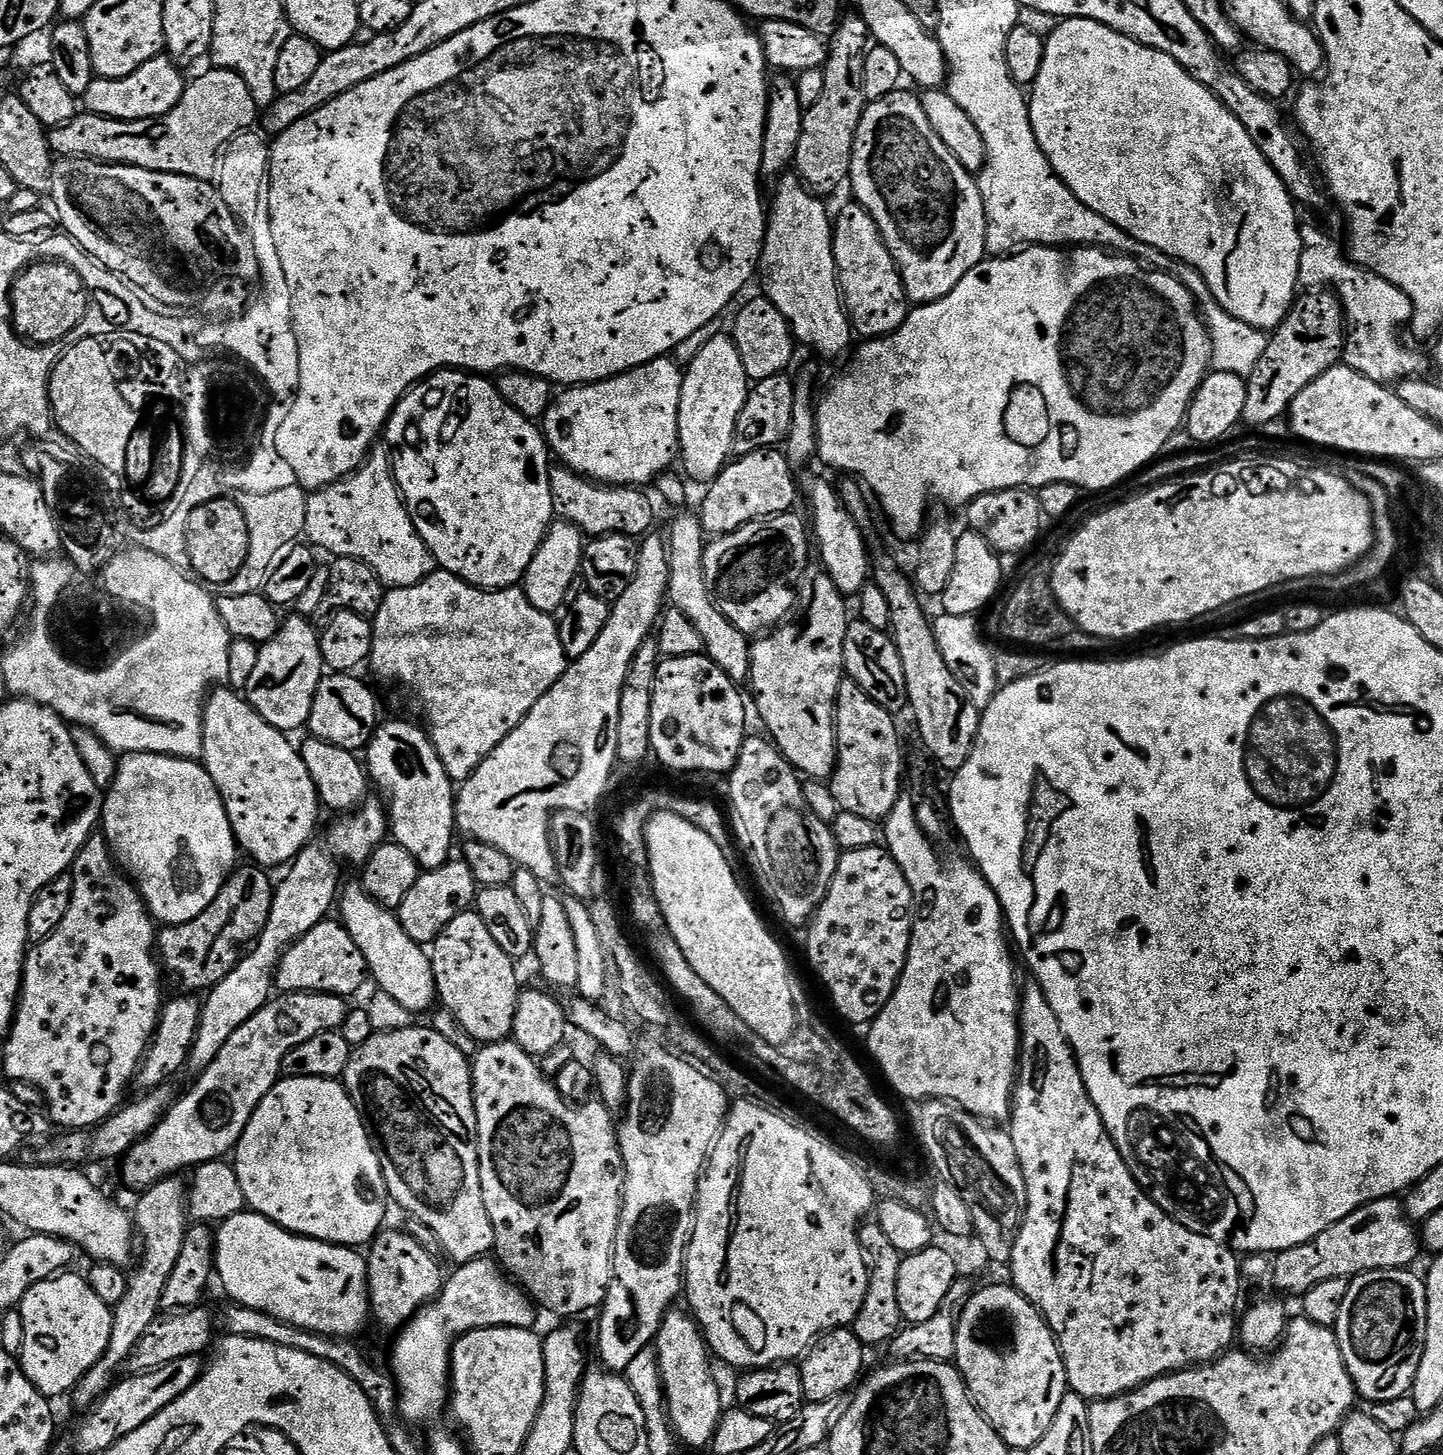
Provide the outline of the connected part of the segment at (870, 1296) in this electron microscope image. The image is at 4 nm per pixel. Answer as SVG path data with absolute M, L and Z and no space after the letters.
M865 1223L860 1233L861 1243L864 1245L865 1249L871 1252L870 1271L868 1274L868 1293L862 1302L862 1310L858 1310L856 1319L852 1321L850 1327L852 1333L854 1333L865 1346L872 1346L872 1344L887 1345L900 1333L900 1329L904 1324L902 1306L900 1306L898 1302L898 1276L902 1253L896 1249L894 1242L890 1242L890 1238L880 1229L879 1223Z

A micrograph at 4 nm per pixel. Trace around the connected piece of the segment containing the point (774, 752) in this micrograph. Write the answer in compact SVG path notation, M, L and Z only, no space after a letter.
M749 735L745 739L738 762L727 777L728 800L732 803L730 828L742 852L744 847L749 862L756 867L761 890L776 903L781 918L788 924L804 926L826 898L842 853L836 846L829 824L822 822L822 818L810 810L808 799L804 796L804 784L796 769L771 739L761 736Z

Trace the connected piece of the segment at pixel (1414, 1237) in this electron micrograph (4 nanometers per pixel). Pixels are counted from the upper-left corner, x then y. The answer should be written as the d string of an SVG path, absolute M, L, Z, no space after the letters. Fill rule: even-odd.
M1396 1198L1375 1200L1354 1210L1354 1214L1342 1218L1342 1222L1334 1222L1310 1242L1275 1253L1270 1280L1276 1283L1278 1291L1300 1298L1318 1286L1318 1282L1326 1282L1326 1278L1351 1278L1387 1268L1407 1269L1419 1252L1422 1252L1422 1240L1403 1203Z

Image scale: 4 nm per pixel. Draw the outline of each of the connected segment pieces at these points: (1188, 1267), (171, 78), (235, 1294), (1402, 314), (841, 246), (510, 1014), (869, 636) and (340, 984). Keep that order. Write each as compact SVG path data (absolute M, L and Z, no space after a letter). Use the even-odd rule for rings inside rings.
M1035 982L1029 984L1028 989L1026 987L1023 989L1020 998L1020 1058L1010 1113L1010 1131L1014 1150L1018 1150L1018 1162L1026 1178L1028 1209L1024 1215L1024 1224L1020 1227L1018 1238L1014 1242L1010 1261L1010 1269L1012 1268L1010 1283L1042 1313L1044 1321L1052 1327L1052 1332L1060 1343L1060 1352L1064 1355L1069 1389L1089 1402L1109 1400L1115 1396L1133 1392L1146 1382L1157 1380L1159 1376L1169 1376L1171 1372L1182 1372L1186 1368L1210 1364L1233 1347L1232 1339L1235 1341L1238 1336L1236 1307L1240 1304L1242 1260L1227 1243L1219 1244L1215 1240L1217 1238L1215 1235L1205 1234L1200 1230L1195 1232L1194 1229L1179 1224L1170 1213L1163 1212L1140 1189L1135 1174L1128 1169L1128 1164L1120 1153L1120 1144L1106 1130L1102 1122L1102 1114L1098 1114L1098 1106L1094 1106L1090 1098L1080 1067L1076 1064L1076 1053L1073 1052L1058 1022L1058 1014L1054 1014L1039 984Z
M161 54L150 62L138 66L134 74L126 74L126 78L99 78L90 82L90 90L82 98L82 104L87 111L95 116L104 116L107 120L153 120L165 116L182 98L186 87L186 79L181 65L171 56Z
M245 1210L236 1216L231 1216L229 1220L223 1221L215 1229L216 1233L216 1266L215 1275L218 1277L218 1284L228 1291L228 1300L237 1304L245 1304L254 1310L262 1310L274 1318L278 1318L281 1324L293 1324L304 1329L305 1332L317 1332L323 1336L333 1338L352 1338L355 1332L360 1332L364 1328L364 1323L370 1320L370 1305L368 1302L368 1266L363 1255L360 1256L355 1247L342 1244L327 1244L321 1240L312 1240L308 1236L298 1236L294 1232L288 1232L285 1228L279 1228L273 1220L268 1220L265 1216L260 1216L254 1211Z
M1301 223L1302 262L1300 263L1301 285L1313 289L1331 290L1340 307L1344 309L1346 335L1344 338L1343 363L1358 370L1366 378L1385 386L1421 375L1424 360L1412 348L1400 341L1400 327L1412 318L1412 300L1398 290L1386 278L1376 272L1361 268L1348 259L1345 249L1328 232L1316 224Z
M849 202L840 213L835 213L832 245L836 259L836 275L840 282L848 319L857 333L864 338L888 336L907 318L910 311L904 283L896 269L894 258L878 230L871 214L862 205Z
M475 910L458 914L458 918L454 918L454 922L450 922L450 926L440 932L438 939L432 941L430 955L439 1003L448 1008L450 1014L458 1018L458 1022L462 1022L462 1030L466 1030L466 1034L473 1036L481 1045L499 1044L501 1040L509 1039L522 985L516 977L517 965L511 956L504 953L502 946L494 942L494 937L490 930L486 930L486 922L482 922L480 915Z
M853 619L846 630L846 642L844 643L844 671L847 679L858 682L878 706L893 714L909 707L906 675L902 666L902 659L896 649L893 637L888 632L874 630L864 620Z
M329 918L323 920L314 930L288 945L280 964L276 968L275 987L281 993L322 992L333 996L352 998L352 995L369 979L370 973L362 950L354 946L354 938L343 923Z

